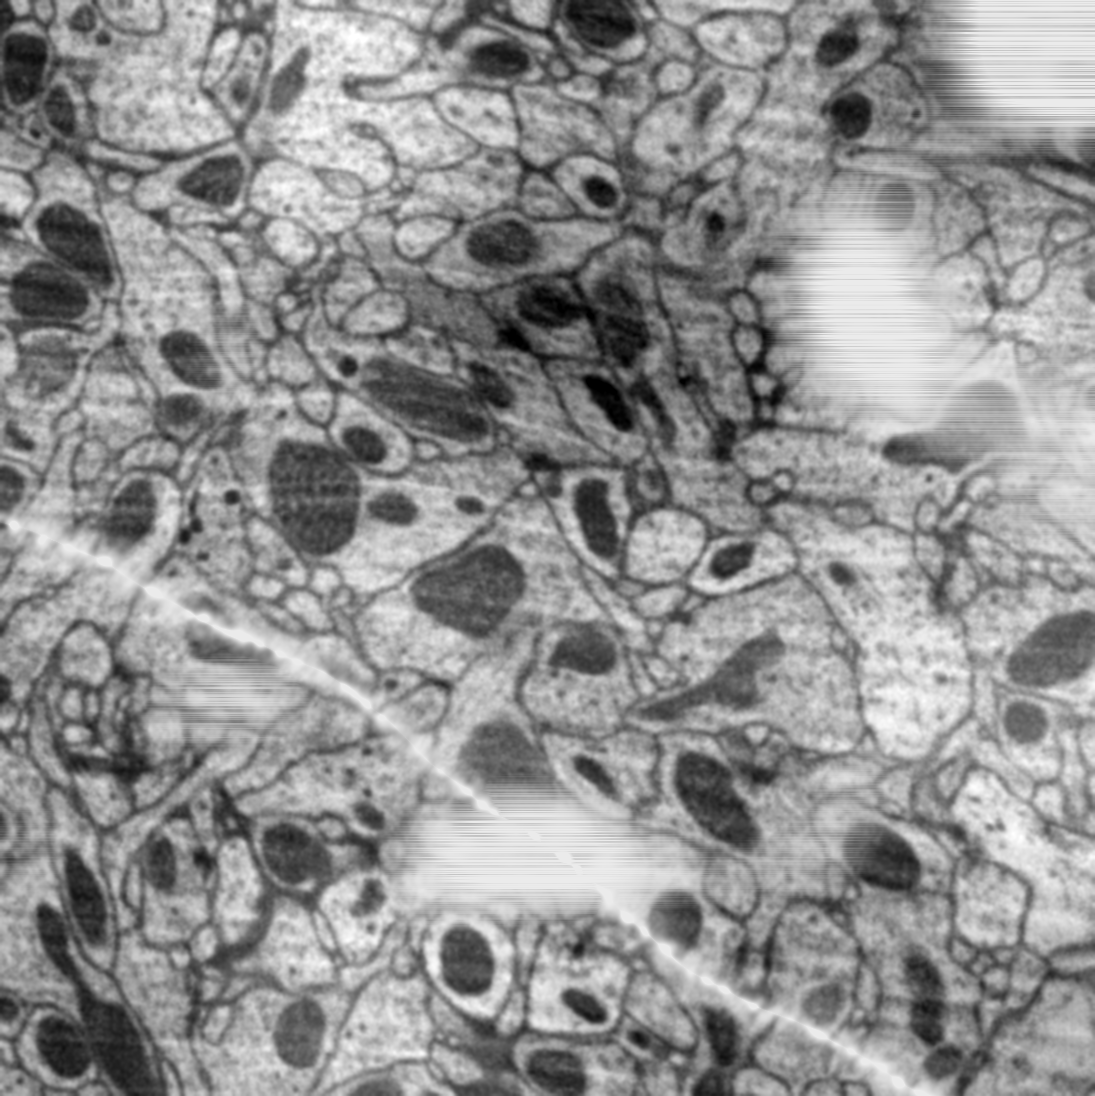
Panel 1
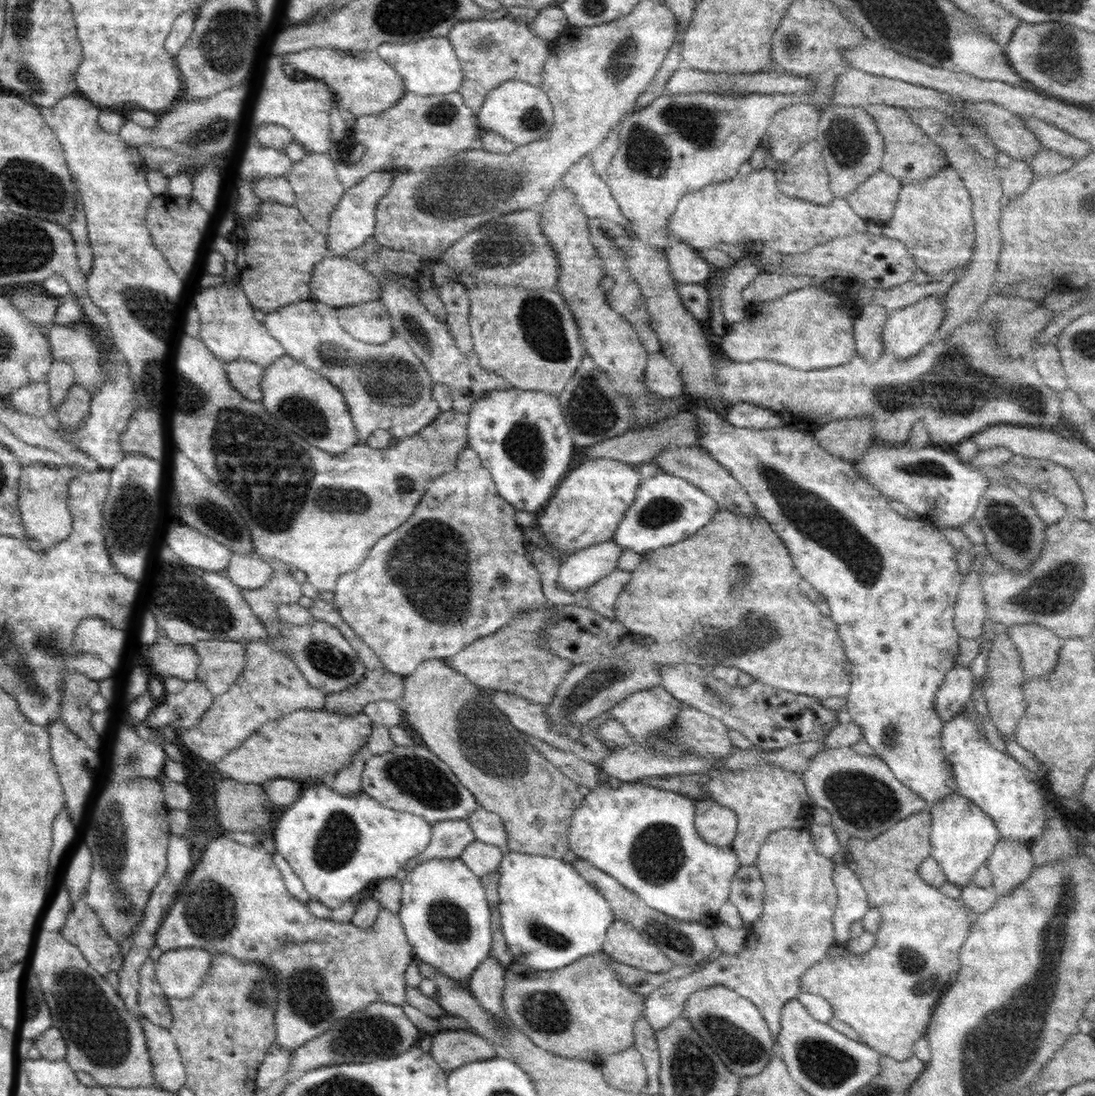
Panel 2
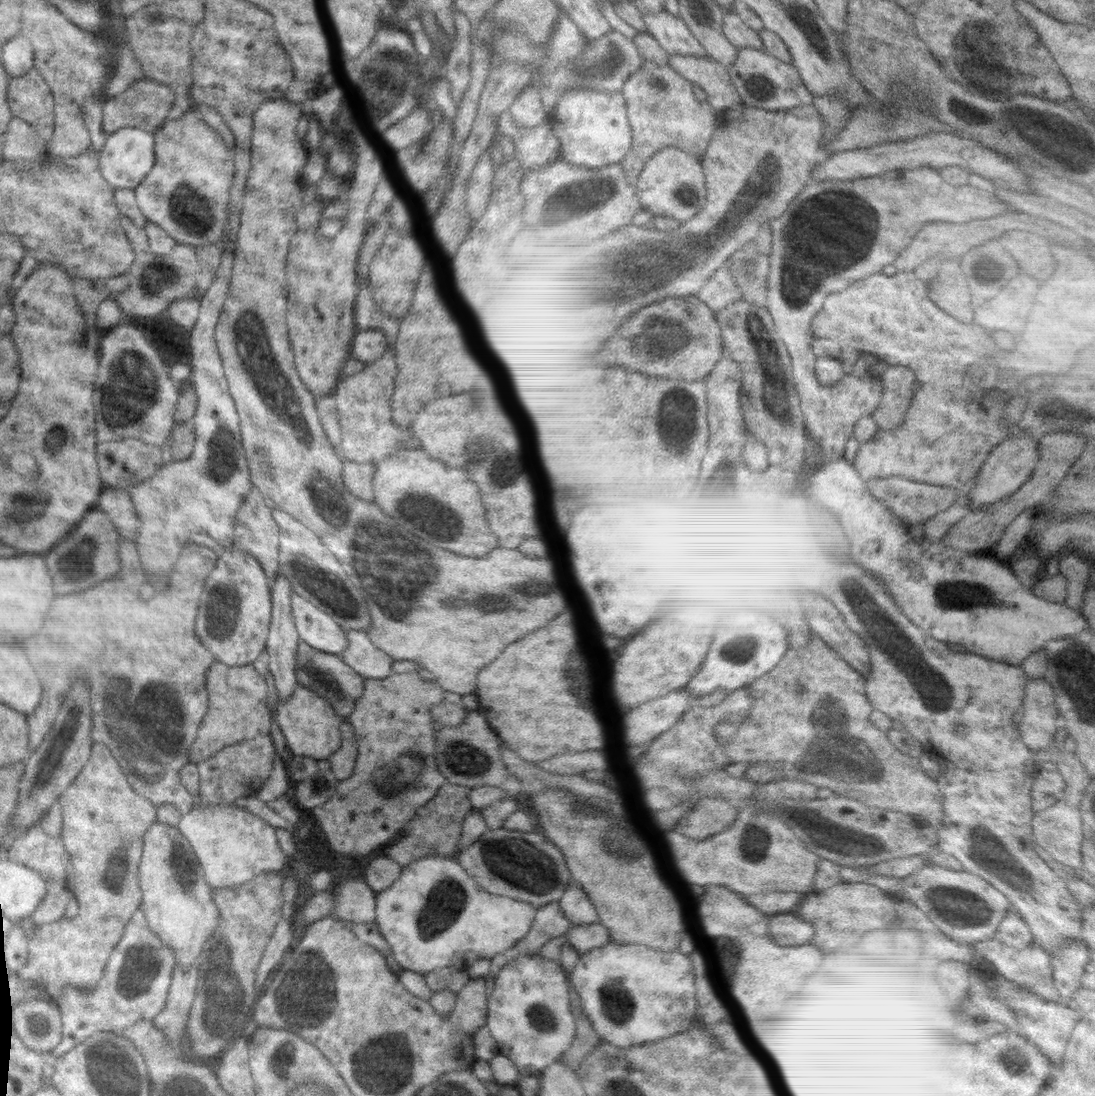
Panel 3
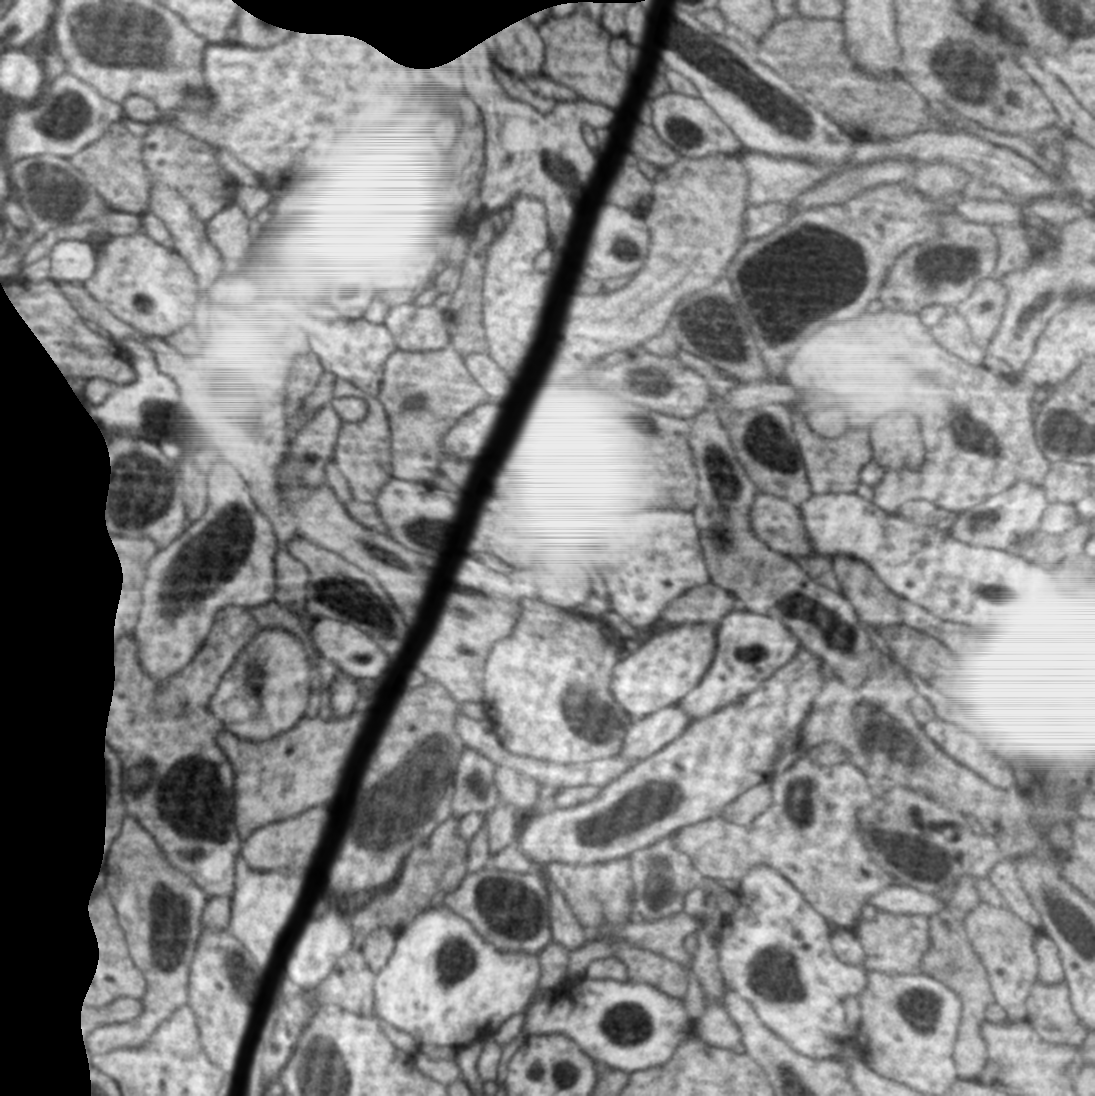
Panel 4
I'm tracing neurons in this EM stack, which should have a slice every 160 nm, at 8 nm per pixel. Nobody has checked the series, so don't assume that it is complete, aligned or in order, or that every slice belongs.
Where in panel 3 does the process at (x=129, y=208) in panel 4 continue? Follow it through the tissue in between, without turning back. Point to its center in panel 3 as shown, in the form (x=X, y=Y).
(x=161, y=36)

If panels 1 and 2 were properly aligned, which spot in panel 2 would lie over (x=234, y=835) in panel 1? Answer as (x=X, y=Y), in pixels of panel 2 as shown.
(x=187, y=788)

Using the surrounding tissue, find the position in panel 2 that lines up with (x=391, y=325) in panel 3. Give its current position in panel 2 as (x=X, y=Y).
(x=221, y=245)

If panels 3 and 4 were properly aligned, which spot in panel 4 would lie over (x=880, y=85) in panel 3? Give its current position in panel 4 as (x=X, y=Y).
(x=828, y=112)

